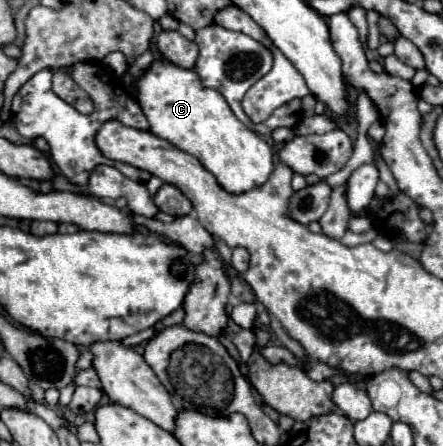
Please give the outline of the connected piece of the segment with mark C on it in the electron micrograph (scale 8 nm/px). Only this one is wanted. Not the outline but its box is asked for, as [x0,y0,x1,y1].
[121,58,273,194]

